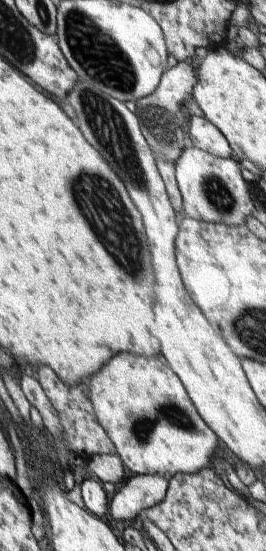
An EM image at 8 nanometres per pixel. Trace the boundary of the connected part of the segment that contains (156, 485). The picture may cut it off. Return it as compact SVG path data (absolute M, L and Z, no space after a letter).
M156 473L132 475L112 499L110 505L112 517L115 520L139 518L140 511L164 501L168 487L169 480L164 479L164 475Z

